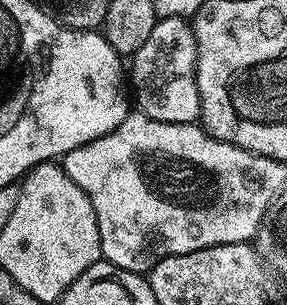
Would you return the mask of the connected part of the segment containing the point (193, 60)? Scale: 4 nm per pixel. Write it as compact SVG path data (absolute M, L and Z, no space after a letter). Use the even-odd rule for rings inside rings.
M186 19L158 20L155 28L151 28L151 36L147 36L143 48L132 54L131 62L131 90L135 95L136 109L140 113L171 124L198 121L200 100L197 88L197 45L193 27Z

